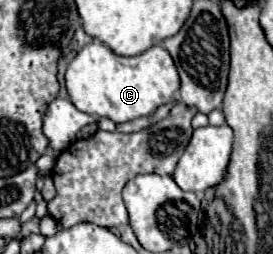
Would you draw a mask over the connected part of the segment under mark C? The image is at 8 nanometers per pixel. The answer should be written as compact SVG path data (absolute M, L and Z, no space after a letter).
M99 40L83 46L79 54L71 60L67 74L67 92L71 102L95 118L111 118L113 122L129 122L139 116L153 114L159 106L173 100L179 90L179 74L171 54L161 46L151 46L143 54L125 58L117 56L109 46Z

